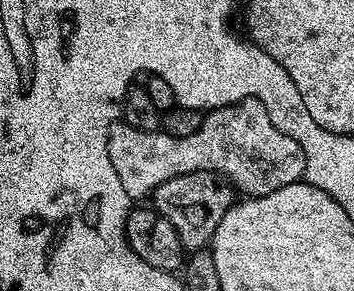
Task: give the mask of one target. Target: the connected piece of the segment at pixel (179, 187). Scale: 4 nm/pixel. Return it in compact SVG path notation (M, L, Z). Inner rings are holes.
M215 172L180 174L180 178L172 178L164 182L152 194L154 211L168 218L172 226L176 226L176 234L180 234L180 242L186 250L207 247L214 238L216 226L220 226L220 218L228 214L228 210L235 202L234 185L229 180L216 175Z

